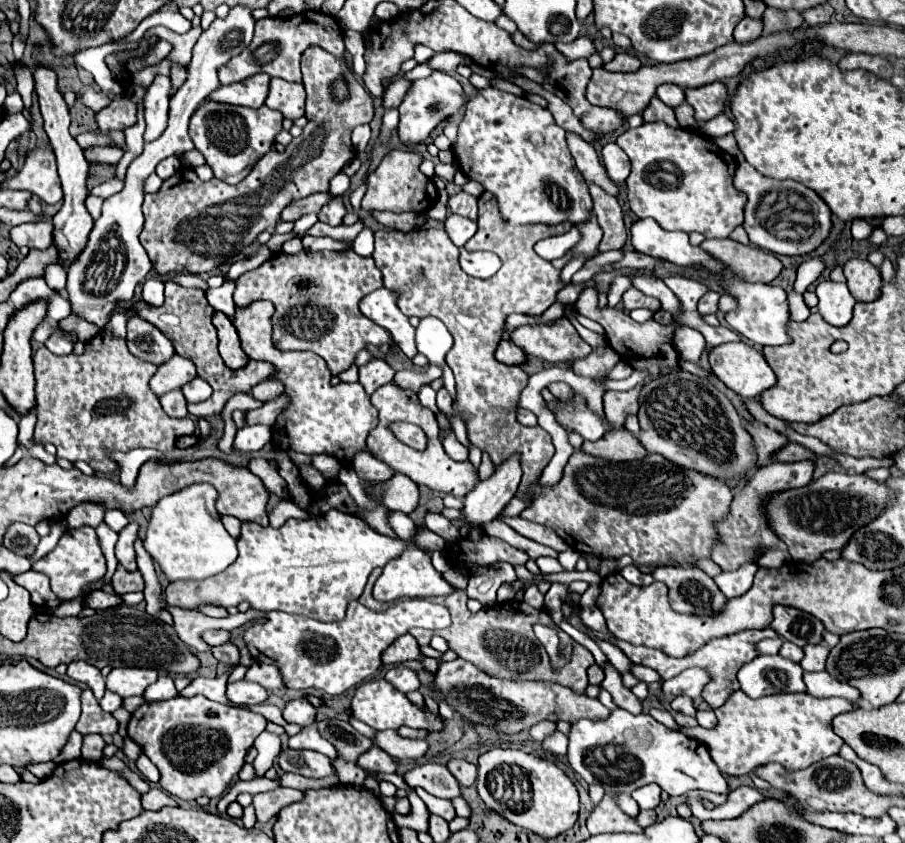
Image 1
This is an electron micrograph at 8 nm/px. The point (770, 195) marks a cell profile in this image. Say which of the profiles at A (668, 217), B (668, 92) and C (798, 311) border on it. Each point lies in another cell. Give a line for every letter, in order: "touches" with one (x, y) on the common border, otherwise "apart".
A: touches (740, 191)
B: apart
C: apart

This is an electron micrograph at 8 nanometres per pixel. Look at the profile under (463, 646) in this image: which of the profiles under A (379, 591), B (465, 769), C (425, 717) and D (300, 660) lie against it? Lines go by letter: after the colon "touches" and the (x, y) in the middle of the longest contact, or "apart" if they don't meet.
A: touches (443, 595)
B: apart
C: apart
D: touches (435, 629)

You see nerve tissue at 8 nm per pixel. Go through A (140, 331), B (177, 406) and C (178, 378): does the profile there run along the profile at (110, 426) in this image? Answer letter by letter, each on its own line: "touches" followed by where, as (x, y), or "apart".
A: touches (137, 357)
B: touches (168, 414)
C: touches (150, 386)

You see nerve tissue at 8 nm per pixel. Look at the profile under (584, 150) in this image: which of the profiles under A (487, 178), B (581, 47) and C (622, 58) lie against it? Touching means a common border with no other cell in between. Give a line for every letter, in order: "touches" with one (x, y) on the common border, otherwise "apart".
A: touches (573, 159)
B: apart
C: apart

